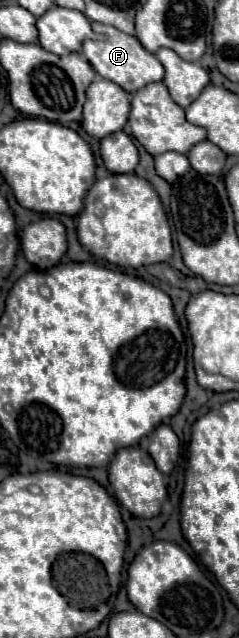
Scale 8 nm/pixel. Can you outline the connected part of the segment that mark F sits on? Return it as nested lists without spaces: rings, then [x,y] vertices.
[[[91,22],[91,28],[93,28],[93,32],[99,38],[83,42],[83,50],[81,52],[83,52],[83,56],[89,60],[89,64],[95,68],[95,72],[101,78],[119,84],[129,94],[135,94],[145,84],[163,80],[163,66],[161,66],[161,62],[155,58],[155,54],[145,50],[135,36],[125,34],[125,32],[117,30],[117,28],[101,24],[101,22]]]

